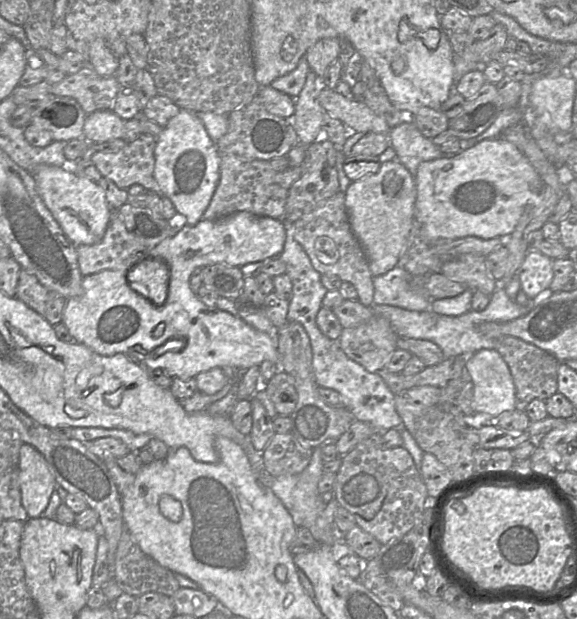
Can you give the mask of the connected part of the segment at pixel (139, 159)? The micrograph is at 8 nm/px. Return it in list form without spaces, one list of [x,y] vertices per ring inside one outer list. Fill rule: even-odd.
[[[141,133],[120,151],[115,153],[95,151],[91,154],[90,160],[102,177],[110,179],[121,189],[127,190],[133,184],[140,184],[146,191],[160,193],[154,178],[155,146],[154,136]]]

